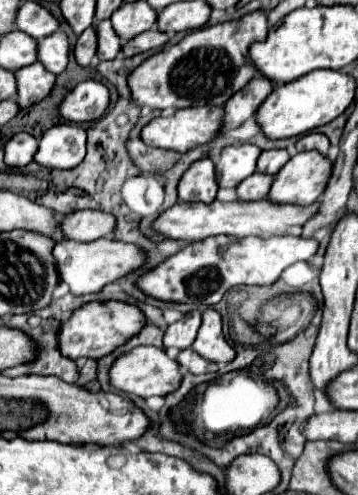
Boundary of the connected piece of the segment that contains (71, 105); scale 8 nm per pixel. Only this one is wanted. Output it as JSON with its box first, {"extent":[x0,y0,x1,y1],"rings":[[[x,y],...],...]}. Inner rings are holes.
{"extent":[61,80,109,122],"rings":[[[87,80],[77,84],[65,98],[61,98],[61,118],[67,122],[91,122],[103,116],[109,104],[109,90],[105,84]]]}

